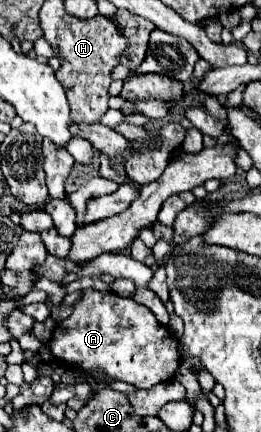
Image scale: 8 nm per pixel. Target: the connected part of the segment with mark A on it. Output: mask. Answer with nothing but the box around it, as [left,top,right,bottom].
[49,288,181,388]

